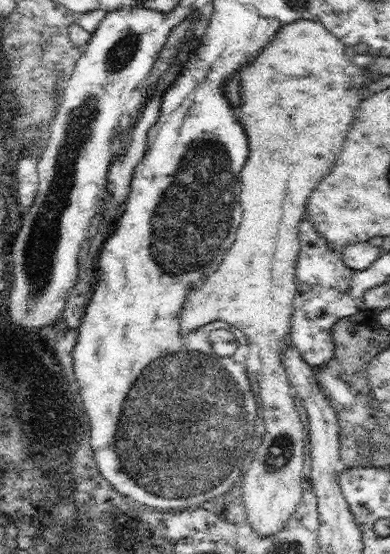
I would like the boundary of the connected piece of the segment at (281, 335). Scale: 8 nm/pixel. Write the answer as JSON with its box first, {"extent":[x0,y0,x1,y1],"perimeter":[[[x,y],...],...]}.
{"extent":[180,19,374,537],"perimeter":[[[307,19],[282,26],[259,52],[258,58],[241,66],[238,75],[241,76],[241,106],[237,112],[248,138],[248,157],[240,174],[242,221],[236,239],[219,268],[198,289],[187,295],[180,321],[181,332],[185,336],[211,325],[215,320],[224,320],[237,332],[247,335],[251,351],[258,353],[261,371],[255,375],[263,409],[259,410],[260,429],[252,435],[254,450],[239,484],[241,504],[251,529],[261,537],[267,537],[281,533],[297,510],[303,494],[302,472],[306,457],[303,450],[307,434],[295,409],[294,391],[282,363],[282,352],[291,335],[294,311],[295,269],[301,248],[298,226],[307,216],[307,199],[331,172],[353,124],[355,110],[359,110],[357,106],[363,100],[363,88],[373,84],[374,77],[365,68],[351,63],[345,43],[331,34],[323,23]]]}

